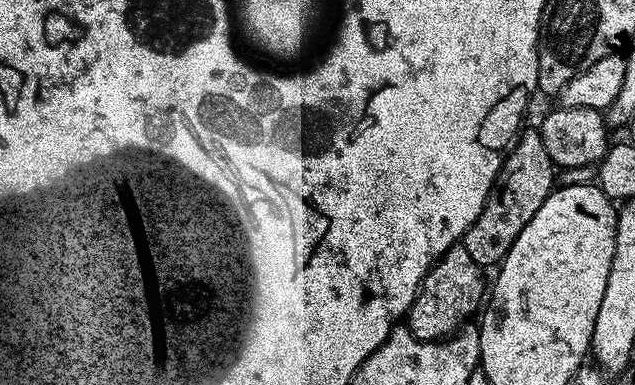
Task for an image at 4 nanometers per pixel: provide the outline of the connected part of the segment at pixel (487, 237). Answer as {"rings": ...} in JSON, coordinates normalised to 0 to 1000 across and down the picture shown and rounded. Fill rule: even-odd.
{"rings":[[[824,343],[803,379],[784,462],[772,488],[765,535],[756,548],[750,579],[737,590],[724,629],[745,681],[761,694],[783,694],[791,686],[806,631],[813,631],[819,600],[831,590],[838,558],[844,558],[844,548],[857,538],[857,517],[863,517],[863,506],[876,488],[876,431],[863,408],[850,345],[827,345]]]}

